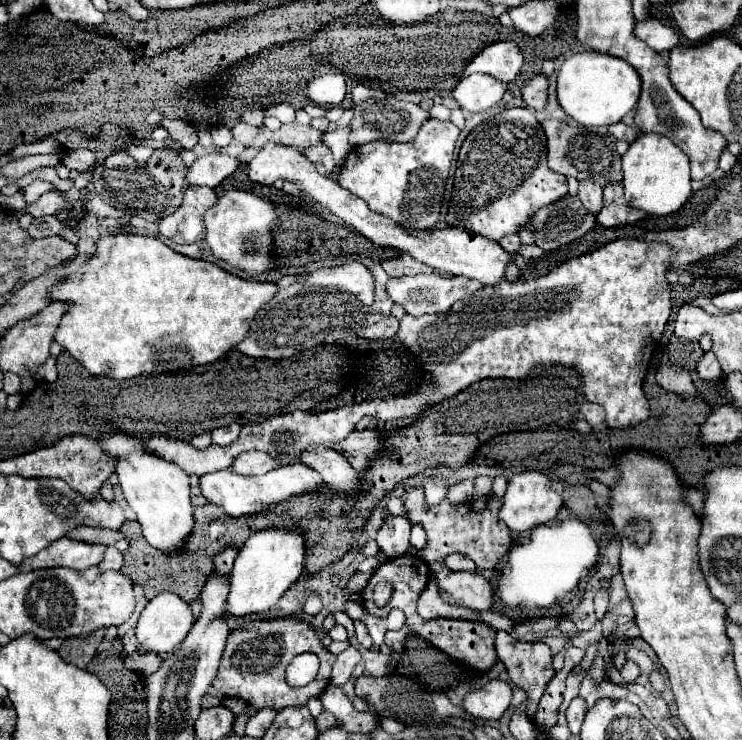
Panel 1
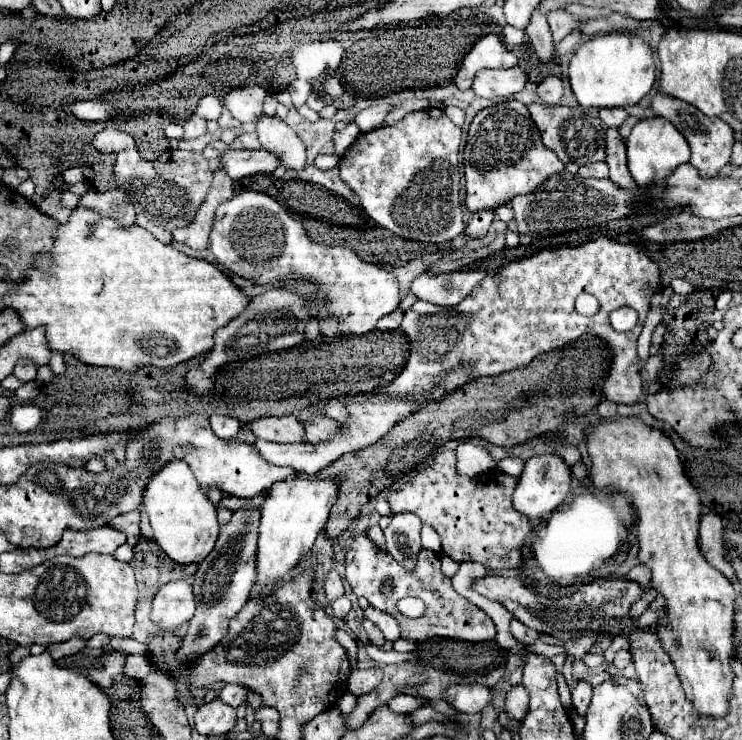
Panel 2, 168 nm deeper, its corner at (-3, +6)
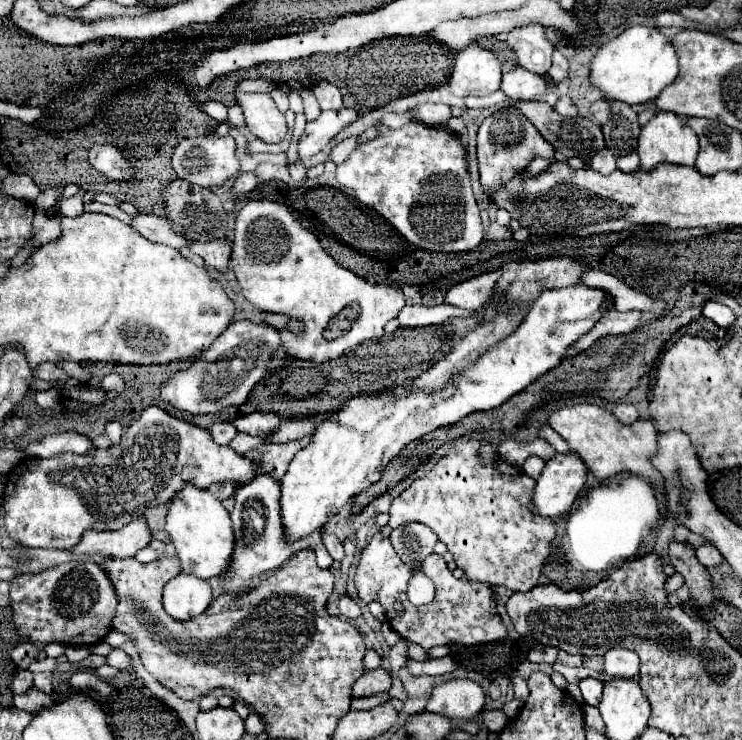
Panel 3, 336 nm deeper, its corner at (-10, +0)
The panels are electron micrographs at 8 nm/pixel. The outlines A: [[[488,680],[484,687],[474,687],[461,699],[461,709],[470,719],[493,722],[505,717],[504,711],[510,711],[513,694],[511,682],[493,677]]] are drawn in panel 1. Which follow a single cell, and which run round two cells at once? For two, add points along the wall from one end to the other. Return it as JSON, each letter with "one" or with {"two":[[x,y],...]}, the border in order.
{"A":"one"}

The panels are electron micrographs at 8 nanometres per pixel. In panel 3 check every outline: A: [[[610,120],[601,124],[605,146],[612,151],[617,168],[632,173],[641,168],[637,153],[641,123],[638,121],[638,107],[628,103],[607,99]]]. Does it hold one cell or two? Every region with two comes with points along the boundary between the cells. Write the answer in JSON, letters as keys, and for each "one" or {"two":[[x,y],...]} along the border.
{"A":"one"}

